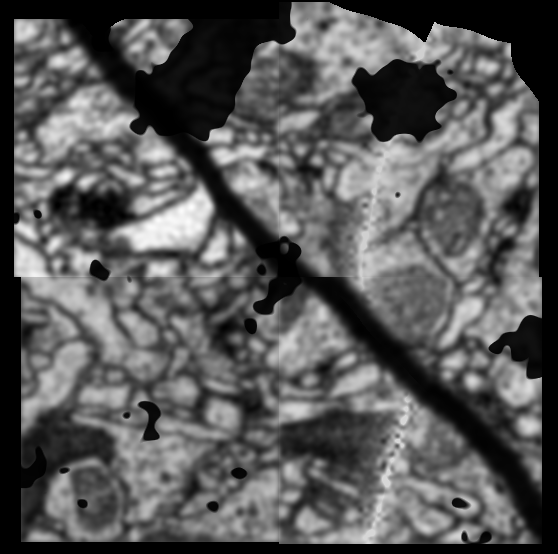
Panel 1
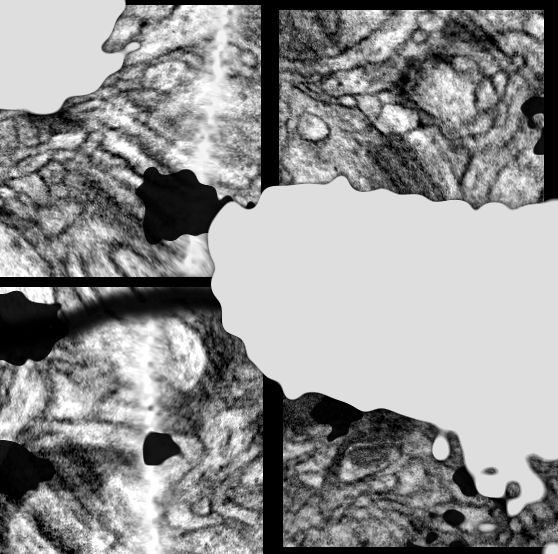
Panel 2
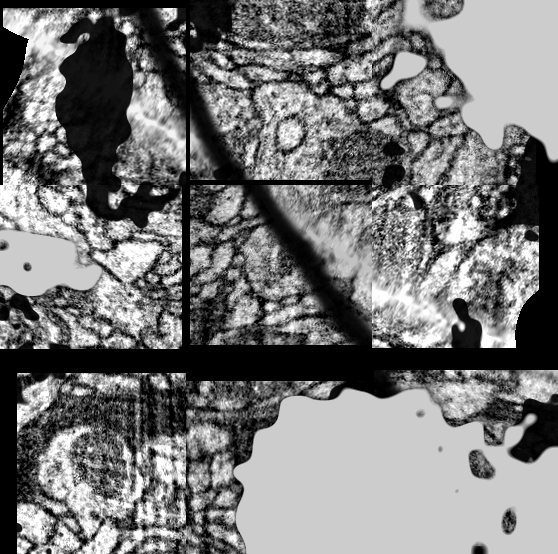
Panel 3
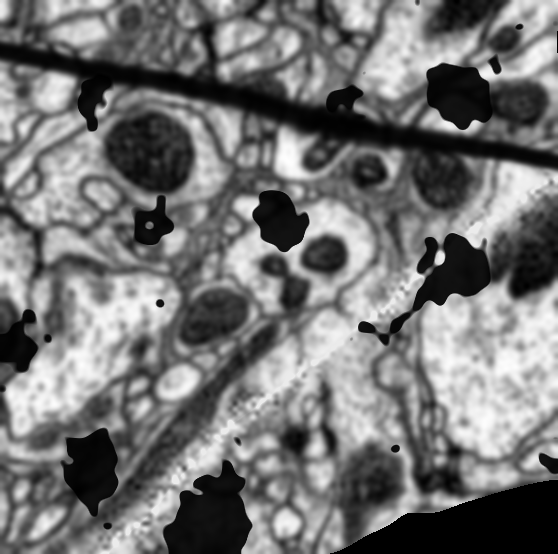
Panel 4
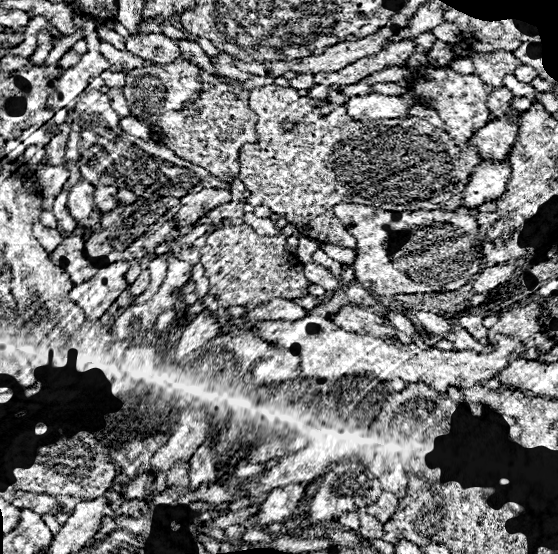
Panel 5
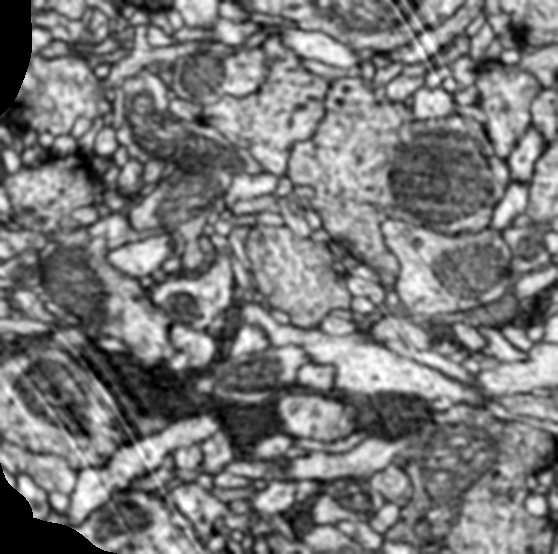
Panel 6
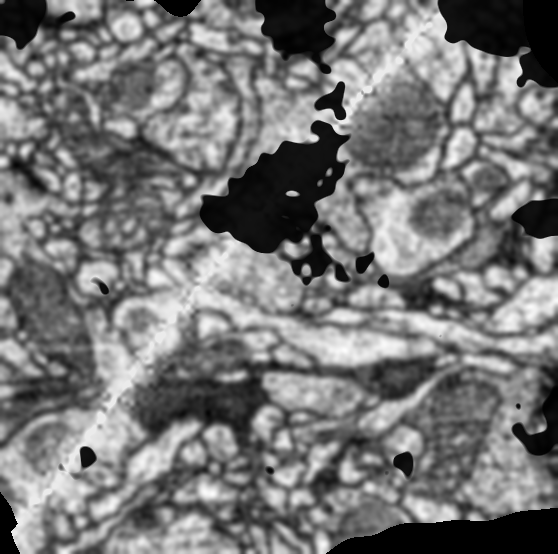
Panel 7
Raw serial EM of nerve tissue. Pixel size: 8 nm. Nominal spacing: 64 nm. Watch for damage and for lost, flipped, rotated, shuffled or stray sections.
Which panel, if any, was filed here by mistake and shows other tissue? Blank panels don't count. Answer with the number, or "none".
4

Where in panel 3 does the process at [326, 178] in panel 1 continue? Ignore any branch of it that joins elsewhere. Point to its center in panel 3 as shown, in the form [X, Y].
[364, 90]

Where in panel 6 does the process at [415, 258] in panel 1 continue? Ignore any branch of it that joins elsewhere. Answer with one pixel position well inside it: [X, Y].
[445, 274]

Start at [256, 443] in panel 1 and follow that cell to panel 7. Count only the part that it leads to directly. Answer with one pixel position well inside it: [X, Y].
[221, 444]

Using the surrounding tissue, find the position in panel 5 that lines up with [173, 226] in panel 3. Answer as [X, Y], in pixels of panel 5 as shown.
[144, 237]

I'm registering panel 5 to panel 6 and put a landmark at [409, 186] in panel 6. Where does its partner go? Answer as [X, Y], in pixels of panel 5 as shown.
[353, 172]

